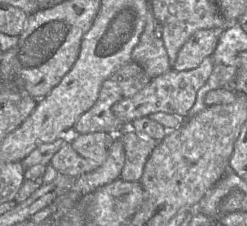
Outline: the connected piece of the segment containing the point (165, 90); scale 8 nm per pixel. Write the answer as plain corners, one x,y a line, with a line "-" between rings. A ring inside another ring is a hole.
212,55
206,57
195,69
188,71
176,71
170,69
166,73
152,79
145,88
140,90
134,96
115,103
112,106
112,112
127,126
130,126
130,124
136,119
146,117
157,112
179,115
186,118
196,101
198,90
204,86
212,72

